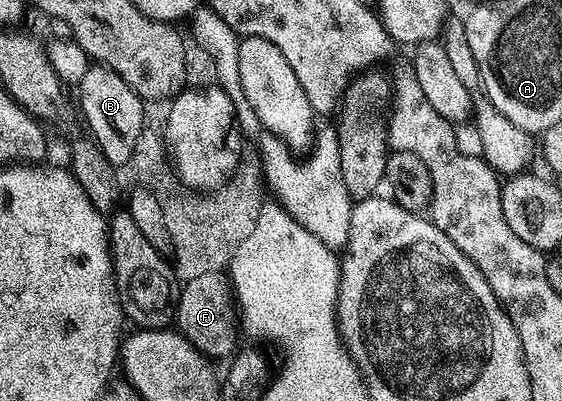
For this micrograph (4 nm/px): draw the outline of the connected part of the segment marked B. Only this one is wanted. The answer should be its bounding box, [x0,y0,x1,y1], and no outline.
[77,63,143,167]

